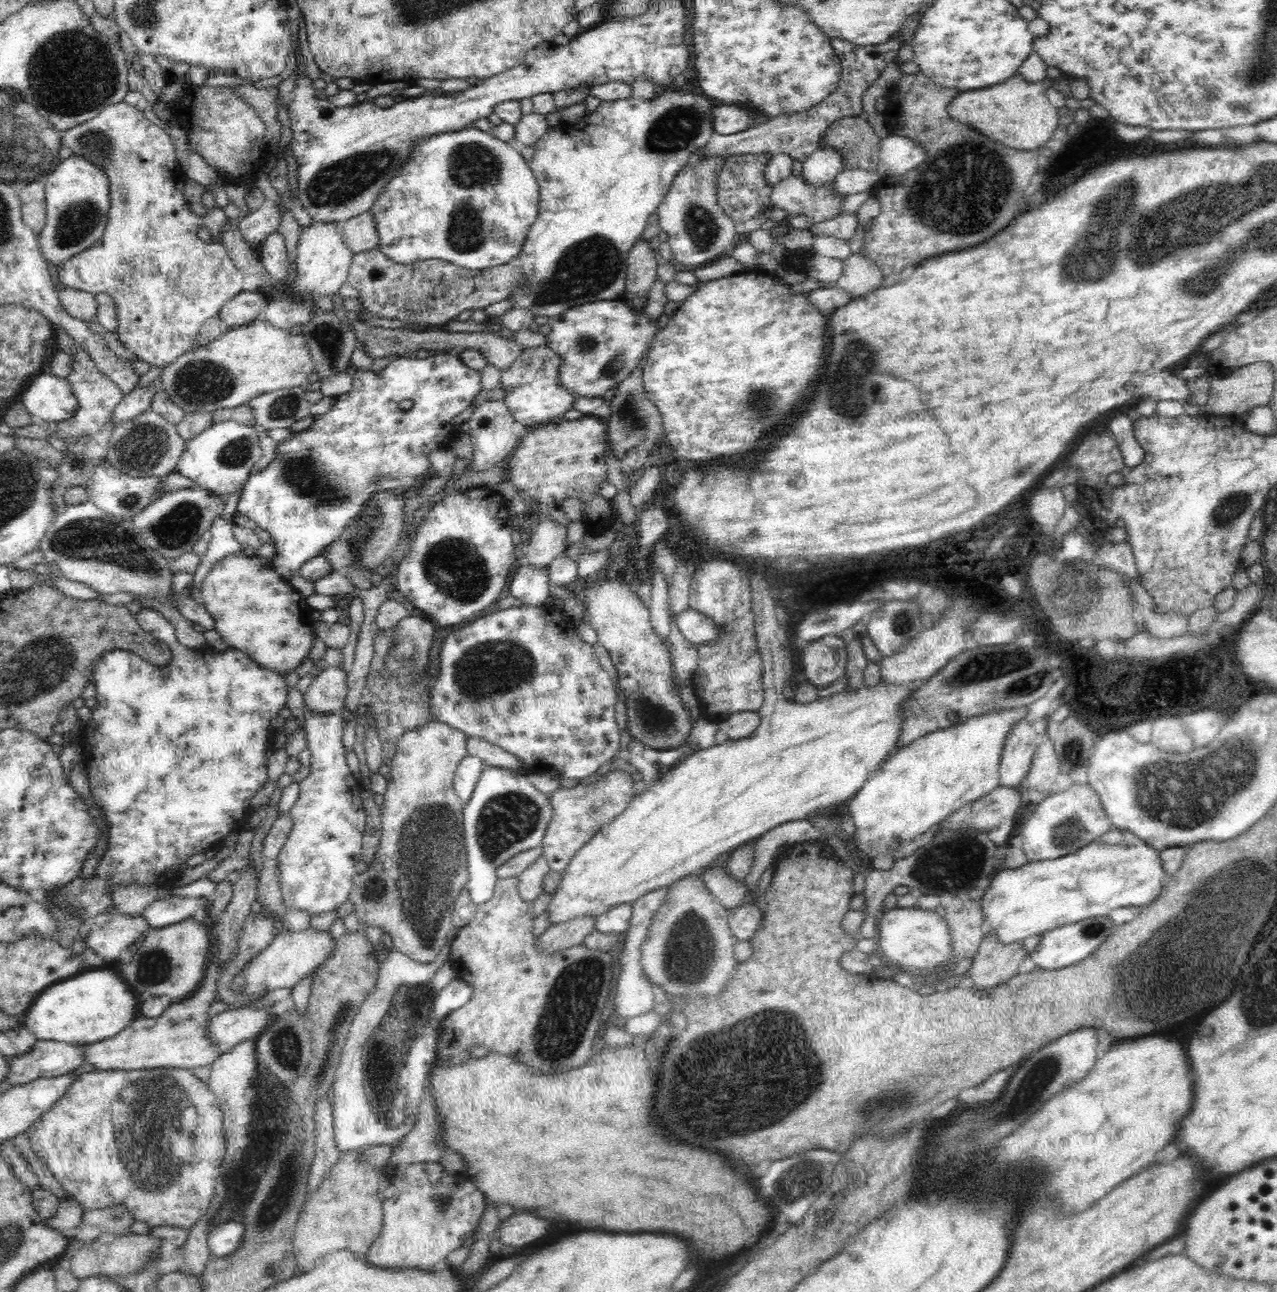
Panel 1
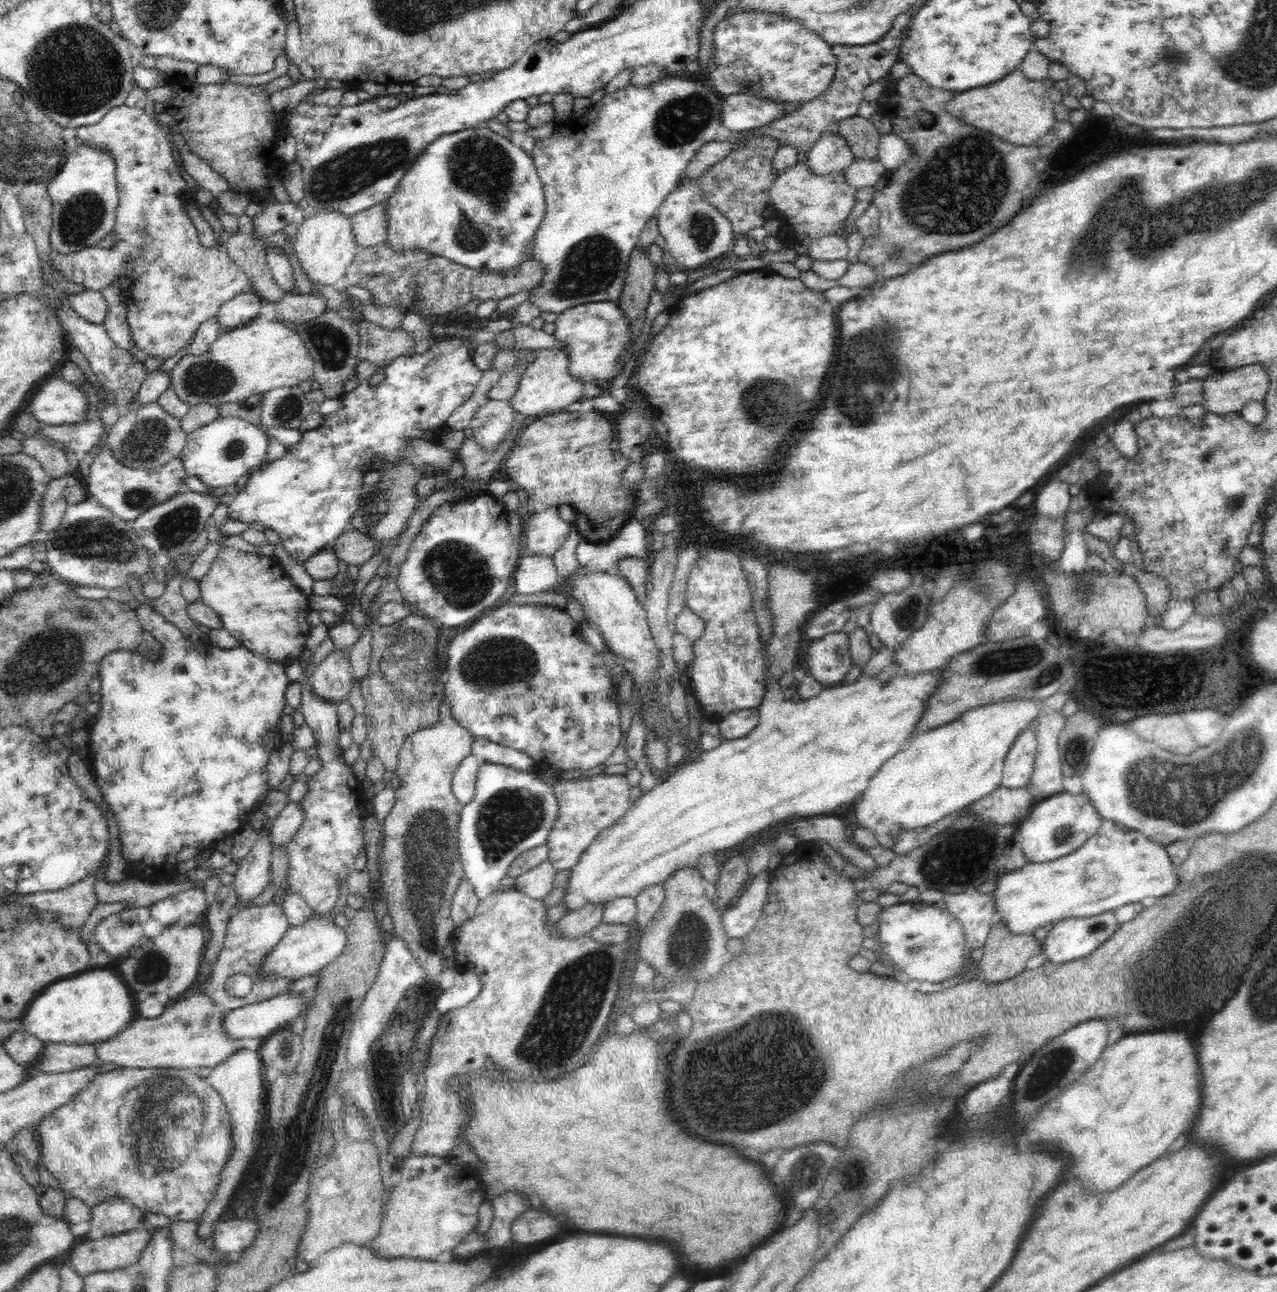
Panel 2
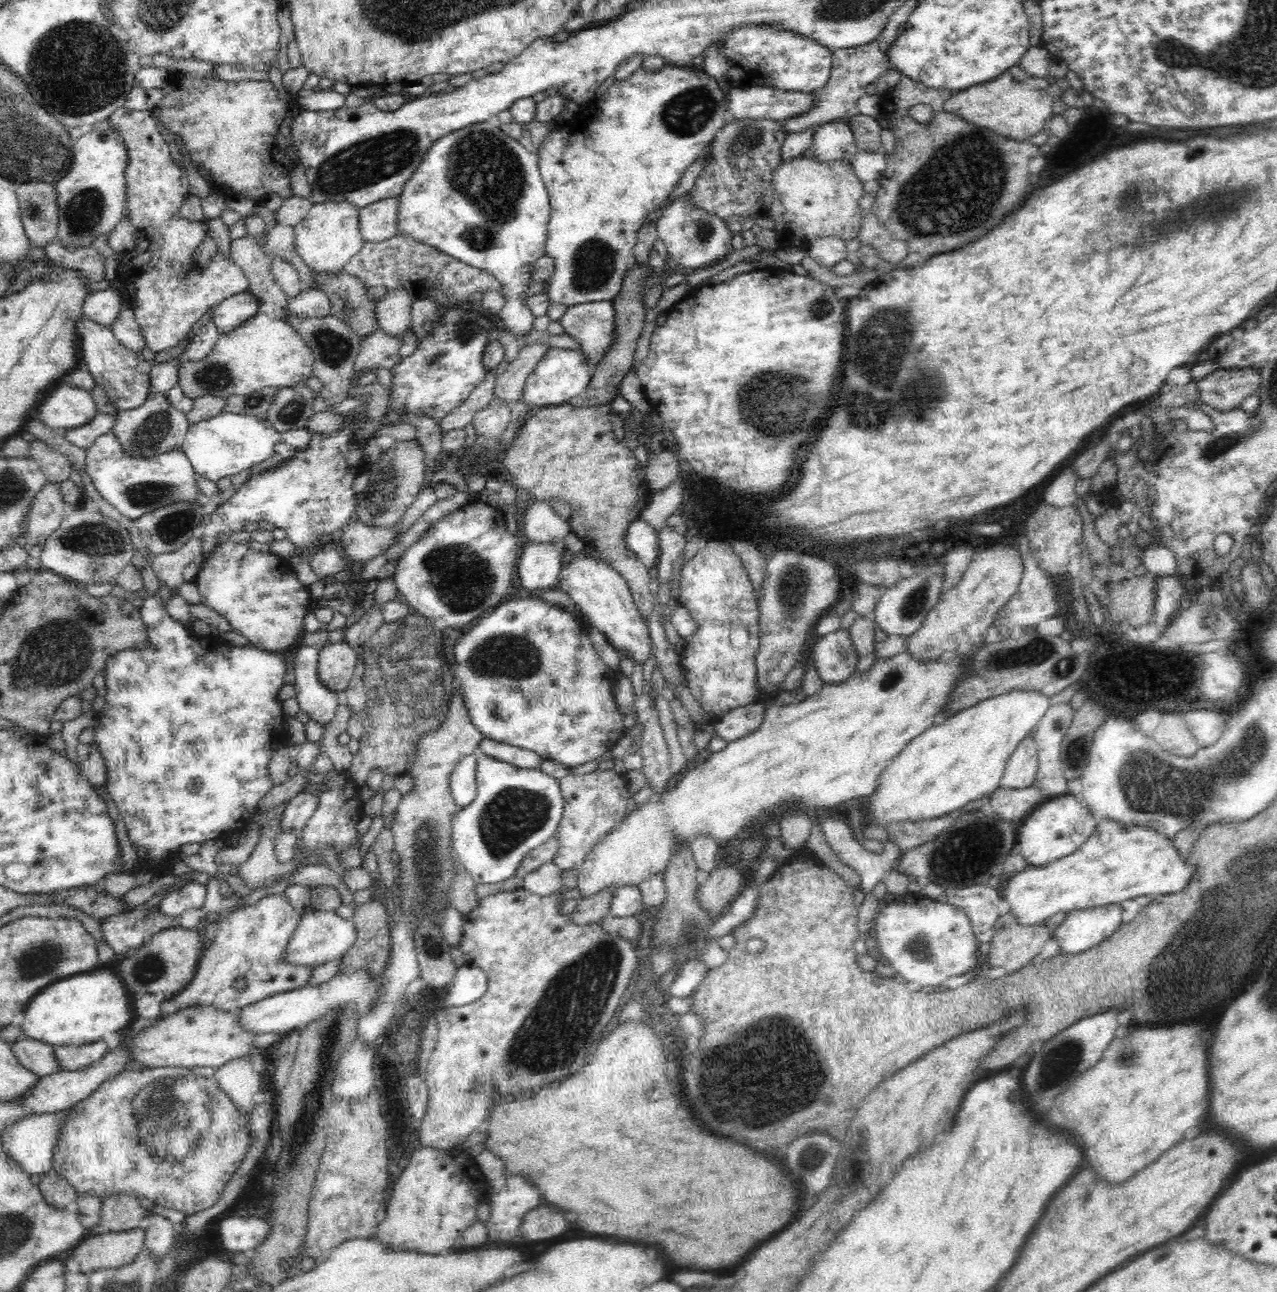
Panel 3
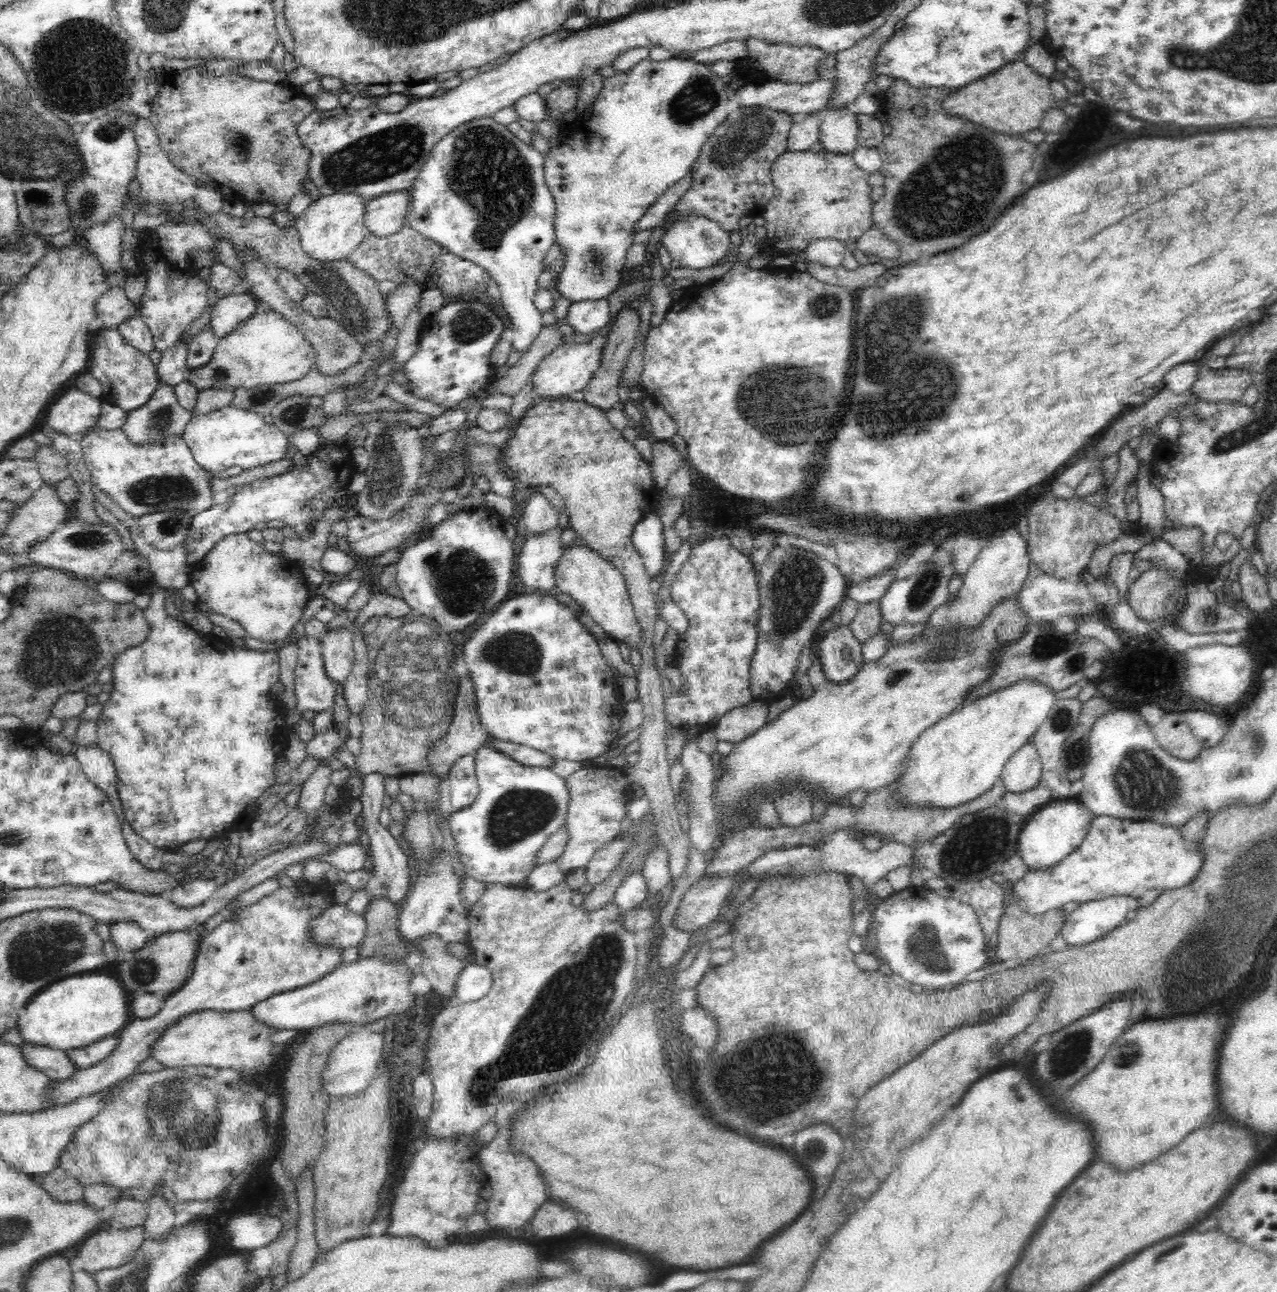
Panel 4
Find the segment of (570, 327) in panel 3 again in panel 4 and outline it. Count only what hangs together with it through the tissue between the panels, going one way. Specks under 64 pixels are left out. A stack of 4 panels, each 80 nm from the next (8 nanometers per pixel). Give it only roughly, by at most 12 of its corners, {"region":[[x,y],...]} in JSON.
{"region":[[606,298],[569,306],[564,321],[576,334],[598,334],[610,324]]}

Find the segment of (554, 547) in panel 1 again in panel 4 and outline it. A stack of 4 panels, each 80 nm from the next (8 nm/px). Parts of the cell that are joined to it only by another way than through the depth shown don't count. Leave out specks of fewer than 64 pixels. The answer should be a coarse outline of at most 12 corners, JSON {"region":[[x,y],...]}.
{"region":[[540,491],[525,504],[530,534],[559,526],[558,510]]}

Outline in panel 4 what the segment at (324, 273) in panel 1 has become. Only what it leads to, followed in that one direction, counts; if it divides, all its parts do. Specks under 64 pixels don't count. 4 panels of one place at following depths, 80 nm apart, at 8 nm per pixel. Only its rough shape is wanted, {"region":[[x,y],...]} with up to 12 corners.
{"region":[[363,196],[312,201],[294,222],[320,264],[348,260],[368,233]]}

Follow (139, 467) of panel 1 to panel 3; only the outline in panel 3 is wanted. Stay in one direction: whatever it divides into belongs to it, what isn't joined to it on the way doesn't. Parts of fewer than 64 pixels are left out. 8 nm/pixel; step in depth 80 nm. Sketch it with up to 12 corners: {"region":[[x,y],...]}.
{"region":[[150,395],[119,410],[111,432],[126,454],[181,446],[187,416]]}

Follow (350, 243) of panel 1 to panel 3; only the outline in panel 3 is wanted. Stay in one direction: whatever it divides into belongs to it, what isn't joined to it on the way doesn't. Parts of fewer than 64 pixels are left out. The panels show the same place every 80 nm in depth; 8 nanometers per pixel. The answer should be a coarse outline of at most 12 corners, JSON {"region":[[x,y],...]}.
{"region":[[399,198],[359,209],[364,242],[397,234]]}

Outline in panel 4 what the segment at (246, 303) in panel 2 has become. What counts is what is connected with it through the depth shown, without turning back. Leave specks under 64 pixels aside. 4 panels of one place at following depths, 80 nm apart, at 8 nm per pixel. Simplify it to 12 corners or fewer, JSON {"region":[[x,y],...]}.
{"region":[[249,292],[220,298],[212,333],[224,338],[258,310]]}

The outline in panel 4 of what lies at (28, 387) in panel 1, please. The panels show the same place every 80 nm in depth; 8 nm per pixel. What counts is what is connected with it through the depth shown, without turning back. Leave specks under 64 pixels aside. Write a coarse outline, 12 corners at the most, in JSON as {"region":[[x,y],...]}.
{"region":[[69,385],[47,406],[42,424],[82,438],[101,401]]}

